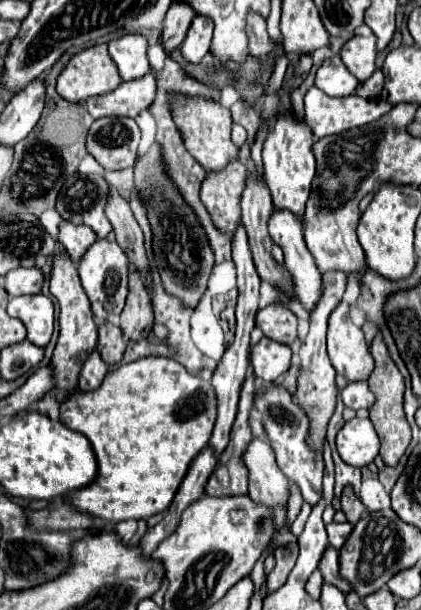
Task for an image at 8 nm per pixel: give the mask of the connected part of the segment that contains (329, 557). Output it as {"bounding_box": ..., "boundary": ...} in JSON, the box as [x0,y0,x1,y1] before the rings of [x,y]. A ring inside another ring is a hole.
{"bounding_box":[318,546,350,592],"boundary":[[[328,546],[320,558],[318,570],[322,572],[322,578],[326,584],[334,584],[342,592],[350,592],[350,586],[338,576],[338,550],[334,546]]]}

